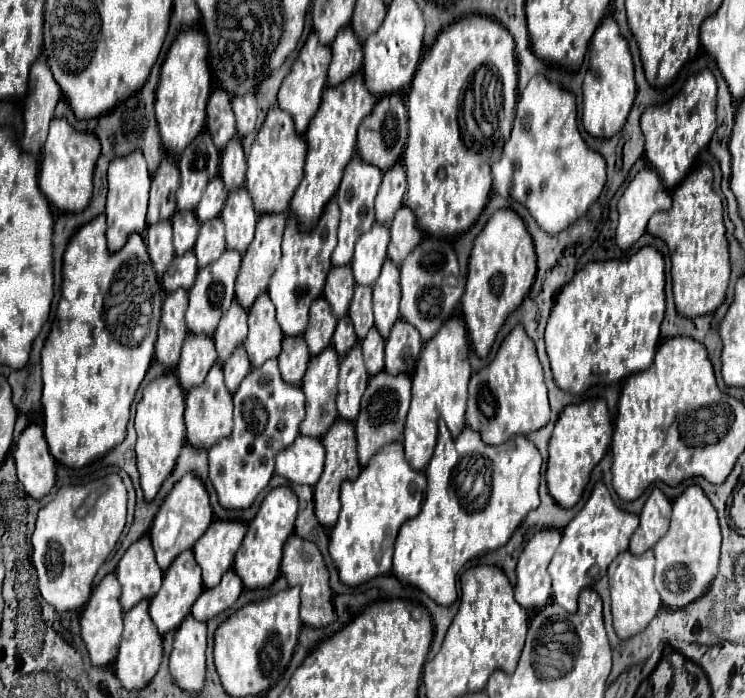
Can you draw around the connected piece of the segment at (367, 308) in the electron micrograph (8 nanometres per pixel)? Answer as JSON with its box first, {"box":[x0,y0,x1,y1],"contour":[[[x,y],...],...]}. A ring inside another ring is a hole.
{"box":[348,286,374,340],"contour":[[[356,286],[354,300],[350,304],[348,312],[358,340],[364,340],[368,330],[374,326],[374,314],[372,314],[372,288],[370,286]]]}

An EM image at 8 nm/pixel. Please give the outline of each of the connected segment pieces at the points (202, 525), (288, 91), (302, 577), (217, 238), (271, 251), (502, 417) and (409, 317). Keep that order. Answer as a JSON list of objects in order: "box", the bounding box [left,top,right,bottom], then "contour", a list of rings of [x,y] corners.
[{"box":[150,474,212,570],"contour":[[[194,474],[182,476],[182,480],[174,486],[174,490],[168,494],[164,504],[160,506],[154,518],[154,524],[150,528],[150,540],[156,552],[158,566],[162,570],[168,570],[168,566],[176,560],[178,554],[182,554],[184,550],[192,550],[194,542],[208,530],[210,522],[212,522],[212,508],[210,508],[210,500],[204,484]]]},{"box":[278,34,330,136],"contour":[[[310,34],[306,44],[302,46],[298,58],[294,60],[288,76],[282,80],[282,86],[278,90],[278,106],[282,110],[286,110],[292,118],[294,118],[294,126],[298,136],[302,136],[306,132],[306,124],[310,122],[310,116],[314,116],[314,112],[318,110],[318,104],[322,100],[322,92],[326,88],[326,76],[328,76],[328,66],[330,66],[330,46],[320,44],[318,34]]]},{"box":[282,534,338,628],"contour":[[[292,534],[288,542],[284,544],[284,556],[282,556],[282,574],[286,576],[290,586],[302,588],[302,606],[300,606],[300,618],[306,626],[312,628],[324,628],[332,624],[338,616],[332,606],[332,590],[328,586],[328,570],[324,564],[324,558],[314,542],[302,540],[300,536]]]},{"box":[194,218,226,268],"contour":[[[214,218],[206,224],[200,226],[200,234],[194,246],[194,254],[198,258],[198,268],[204,268],[218,260],[222,252],[226,250],[226,240],[224,240],[224,224],[220,218]]]},{"box":[236,212,288,310],"contour":[[[286,212],[278,214],[278,216],[260,216],[260,220],[258,220],[256,238],[242,258],[242,268],[240,268],[240,274],[238,274],[238,280],[236,280],[236,300],[244,310],[248,310],[254,304],[254,300],[260,294],[264,294],[266,288],[268,288],[268,282],[270,282],[270,278],[276,270],[276,264],[282,256],[280,242],[282,242],[282,234],[284,234],[284,228],[286,228],[286,220],[288,220]]]},{"box":[466,326,550,446],"contour":[[[516,326],[504,338],[492,364],[470,378],[468,390],[470,396],[466,408],[466,424],[480,432],[482,440],[490,446],[500,446],[512,436],[540,430],[550,420],[542,366],[534,352],[534,344],[530,344],[530,338],[522,326]]]},{"box":[400,238,466,342],"contour":[[[424,238],[418,244],[418,248],[410,252],[406,264],[402,264],[400,268],[400,286],[402,286],[400,314],[402,320],[418,328],[422,342],[428,342],[438,332],[438,328],[452,316],[464,292],[464,282],[466,280],[460,274],[460,266],[450,242],[438,238]]]}]

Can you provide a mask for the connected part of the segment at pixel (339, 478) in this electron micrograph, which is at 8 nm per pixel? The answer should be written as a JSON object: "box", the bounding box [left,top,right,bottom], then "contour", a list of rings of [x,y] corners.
{"box":[314,420,360,528],"contour":[[[336,420],[334,426],[322,436],[322,444],[326,448],[326,466],[324,472],[314,486],[314,504],[316,504],[316,518],[322,526],[332,528],[338,520],[340,514],[340,484],[344,480],[356,480],[360,474],[360,464],[358,464],[358,454],[356,454],[356,434],[354,434],[354,424],[346,420]]]}

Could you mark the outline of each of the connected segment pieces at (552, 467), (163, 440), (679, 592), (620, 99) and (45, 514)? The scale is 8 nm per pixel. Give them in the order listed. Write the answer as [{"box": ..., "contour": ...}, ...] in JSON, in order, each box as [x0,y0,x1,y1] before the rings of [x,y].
[{"box":[546,400,612,508],"contour":[[[586,400],[580,404],[568,404],[562,410],[550,438],[550,446],[548,446],[550,456],[546,466],[548,490],[558,506],[572,508],[580,500],[584,486],[590,480],[592,468],[608,452],[610,440],[612,440],[612,420],[604,400]]]},{"box":[134,372,186,502],"contour":[[[172,372],[158,376],[144,388],[142,398],[136,406],[134,426],[136,426],[136,434],[138,434],[134,450],[136,450],[136,466],[140,472],[140,486],[144,490],[146,502],[152,502],[156,498],[162,482],[174,470],[176,458],[180,456],[180,450],[186,444],[184,392]]]},{"box":[654,486,720,608],"contour":[[[688,486],[686,492],[674,500],[670,530],[654,546],[656,590],[666,608],[686,608],[708,590],[718,572],[720,540],[716,508],[700,486]]]},{"box":[582,16,636,138],"contour":[[[606,16],[598,26],[598,32],[594,32],[592,36],[590,62],[582,88],[584,88],[584,114],[582,114],[584,130],[594,138],[612,138],[614,134],[618,134],[634,104],[636,82],[628,44],[620,36],[618,24],[614,22],[612,16]]]},{"box":[32,474,126,612],"contour":[[[110,474],[86,486],[62,486],[52,502],[48,502],[36,518],[36,530],[32,534],[32,562],[38,574],[40,596],[54,606],[56,612],[80,610],[92,592],[94,576],[114,550],[126,524],[126,486],[118,474]]]}]

